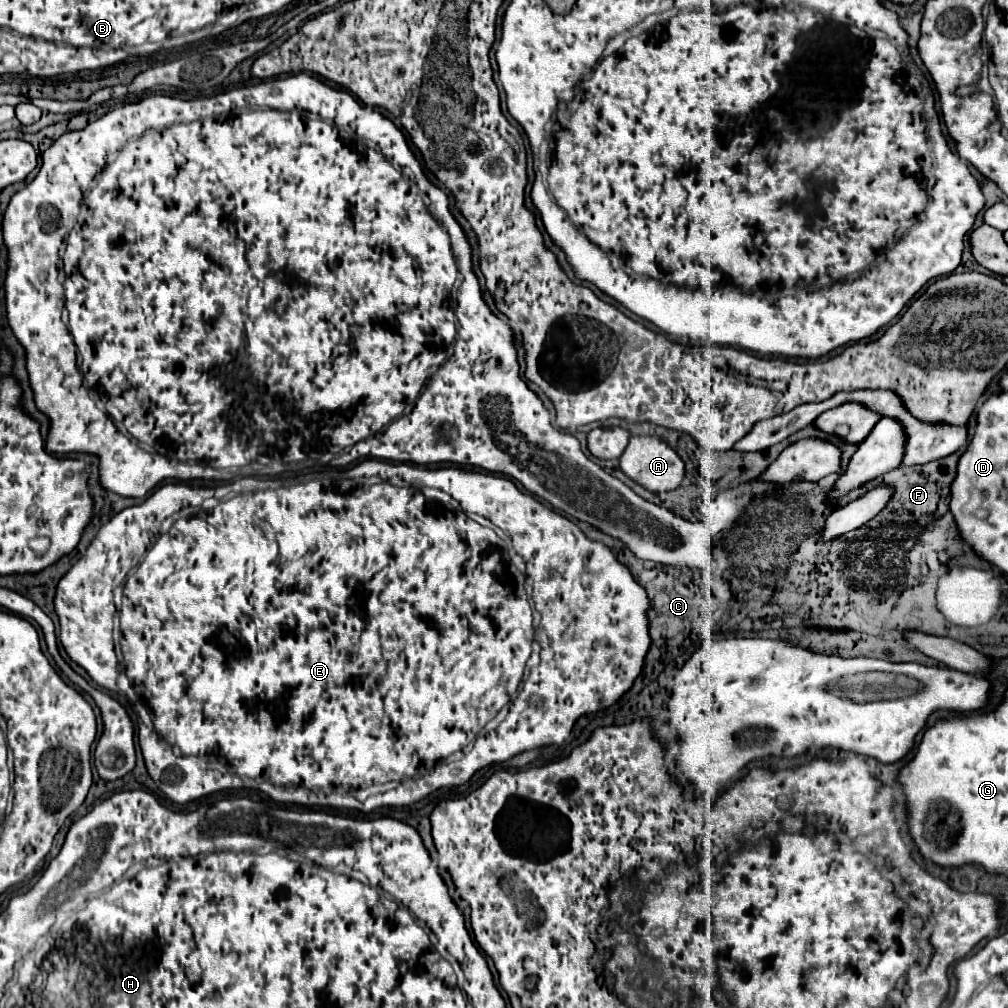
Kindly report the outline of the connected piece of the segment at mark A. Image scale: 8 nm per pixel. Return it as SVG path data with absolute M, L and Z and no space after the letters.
M632 436L624 454L620 456L620 470L650 492L668 492L684 480L684 462L680 456L656 436Z

